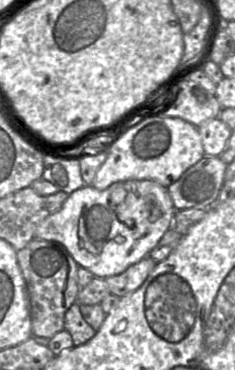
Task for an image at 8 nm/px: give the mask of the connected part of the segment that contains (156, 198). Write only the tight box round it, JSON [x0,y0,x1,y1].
[34,180,175,279]

